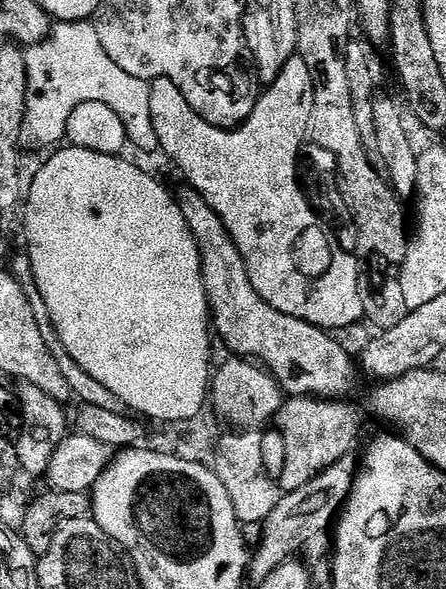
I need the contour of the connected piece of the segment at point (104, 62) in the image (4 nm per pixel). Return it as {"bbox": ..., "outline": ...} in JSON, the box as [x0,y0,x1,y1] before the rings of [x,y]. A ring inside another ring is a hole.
{"bbox":[19,22,159,153],"outline":[[[56,22],[51,28],[51,34],[34,47],[26,48],[25,54],[27,56],[27,112],[19,138],[20,148],[24,152],[43,153],[46,147],[58,148],[67,138],[66,125],[69,124],[70,114],[79,105],[89,101],[109,105],[117,116],[121,117],[127,142],[132,148],[135,146],[139,151],[153,151],[153,153],[159,151],[157,129],[153,129],[153,113],[149,113],[150,82],[125,73],[125,69],[121,69],[121,65],[117,65],[117,61],[113,61],[113,57],[105,53],[101,40],[97,38],[94,22]]]}

